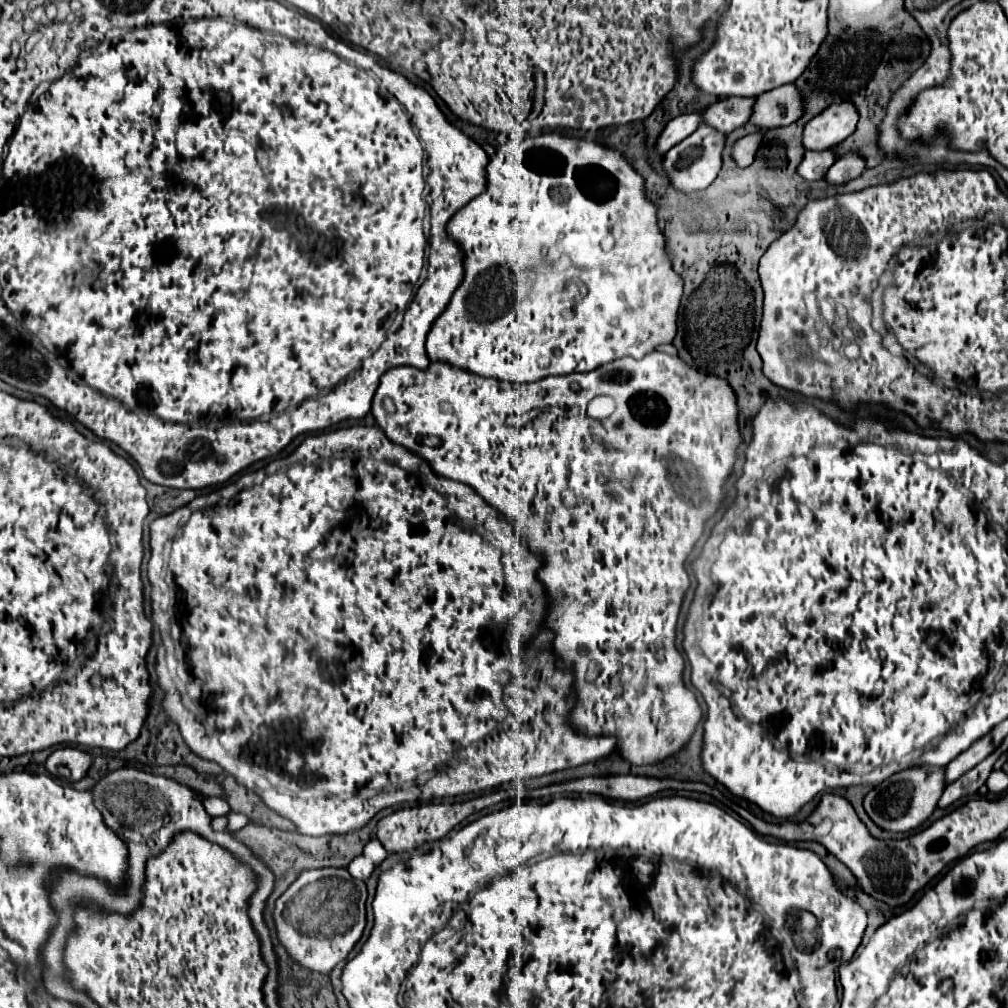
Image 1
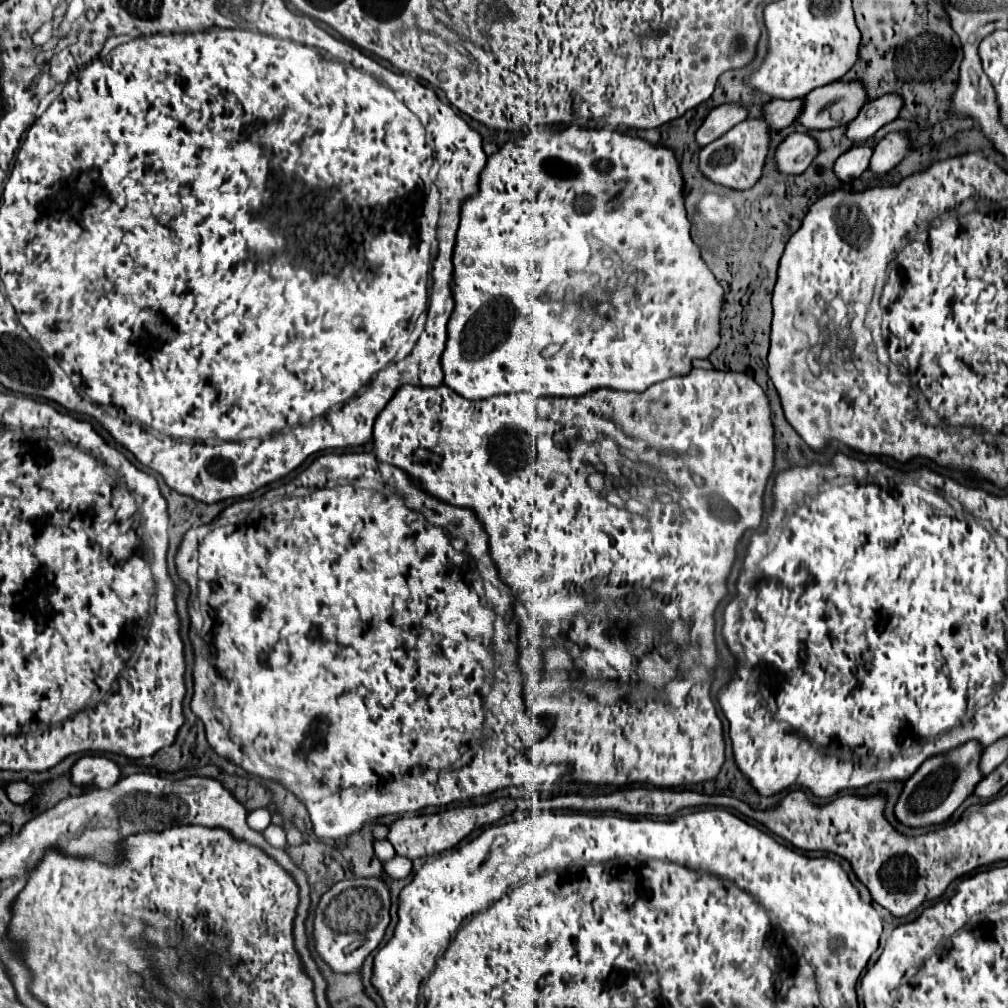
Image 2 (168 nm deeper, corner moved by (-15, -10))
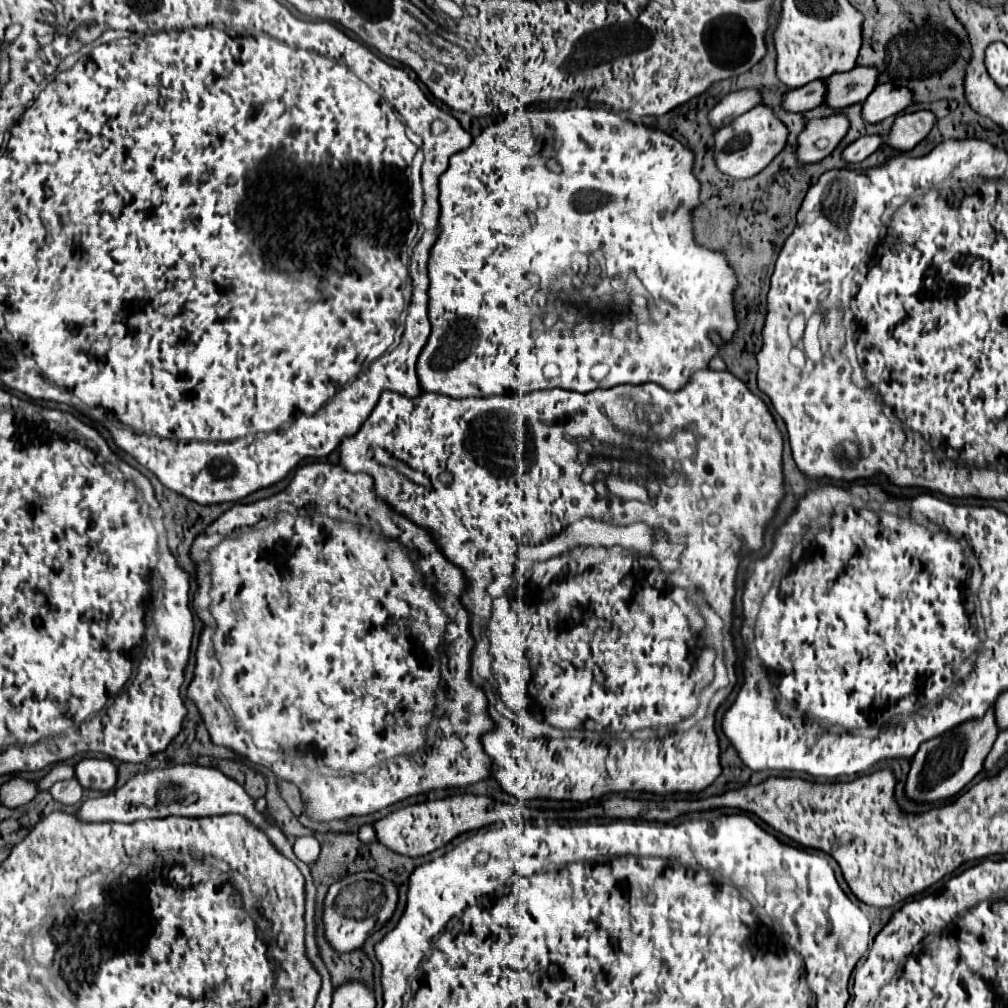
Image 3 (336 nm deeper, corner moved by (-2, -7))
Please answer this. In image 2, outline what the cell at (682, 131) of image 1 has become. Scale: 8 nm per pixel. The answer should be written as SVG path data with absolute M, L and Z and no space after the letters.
M740 103L718 105L718 107L714 107L710 111L710 115L706 117L706 121L698 129L696 139L704 147L704 145L716 141L718 137L722 137L728 129L732 129L734 125L738 125L746 117L748 117L748 109L744 105L740 105Z

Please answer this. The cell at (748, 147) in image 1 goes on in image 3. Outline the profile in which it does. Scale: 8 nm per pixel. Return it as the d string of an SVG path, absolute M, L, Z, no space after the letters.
M831 116L821 120L809 120L805 130L797 136L795 160L801 164L813 164L833 152L849 128L845 116Z

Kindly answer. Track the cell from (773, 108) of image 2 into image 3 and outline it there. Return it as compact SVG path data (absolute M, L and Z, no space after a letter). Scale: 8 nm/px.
M815 80L815 82L801 86L801 88L785 92L781 104L787 112L803 114L815 106L821 106L823 98L825 98L825 84L821 80Z

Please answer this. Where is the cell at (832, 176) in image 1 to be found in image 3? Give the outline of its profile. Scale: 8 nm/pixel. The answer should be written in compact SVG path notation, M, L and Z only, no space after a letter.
M929 110L901 114L893 122L891 132L883 138L883 144L897 152L909 152L929 134L933 124L935 124L935 116Z

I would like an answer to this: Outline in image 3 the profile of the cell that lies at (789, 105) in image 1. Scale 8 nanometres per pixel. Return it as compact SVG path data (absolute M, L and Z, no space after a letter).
M855 66L849 72L833 74L823 80L827 84L827 100L823 102L829 108L845 108L851 104L861 104L877 86L877 70L871 66Z

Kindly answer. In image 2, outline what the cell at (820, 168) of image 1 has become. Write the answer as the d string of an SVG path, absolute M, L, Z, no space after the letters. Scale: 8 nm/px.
M856 145L844 155L840 155L834 163L834 171L842 183L848 183L850 179L860 177L870 167L870 157L874 153L872 145Z

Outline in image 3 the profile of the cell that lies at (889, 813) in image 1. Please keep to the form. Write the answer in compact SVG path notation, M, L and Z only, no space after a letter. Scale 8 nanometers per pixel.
M989 710L981 720L965 722L959 728L945 732L945 736L927 740L927 744L921 744L919 752L911 758L911 770L905 782L905 796L921 804L947 800L955 796L983 770L985 756L989 754L995 738L997 738L995 716L993 716L993 710Z

